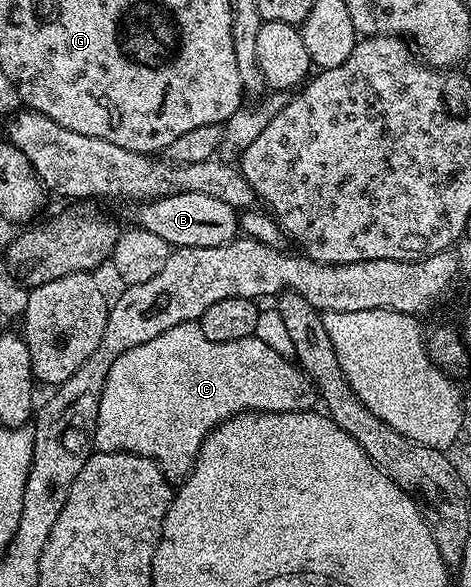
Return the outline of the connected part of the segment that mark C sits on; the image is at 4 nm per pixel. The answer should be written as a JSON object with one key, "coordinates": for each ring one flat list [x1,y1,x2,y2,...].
{"coordinates":[[194,321,181,323,177,327,169,327,169,331,157,335,157,339,149,339,149,343,141,343,141,347,133,347,129,351,125,351,115,360,113,367,109,367,105,387,101,391,101,403,97,407,93,445,100,453,136,453,142,457,147,457,151,461,157,462,168,481,179,483,191,473,197,455,203,446,203,441,217,425,221,424,222,421,228,421,237,413,267,413,267,407,263,407,263,405,269,405,269,403,259,403,259,387,257,385,243,385,243,369,235,369,235,363,227,361,225,343,210,342,199,324]]}

